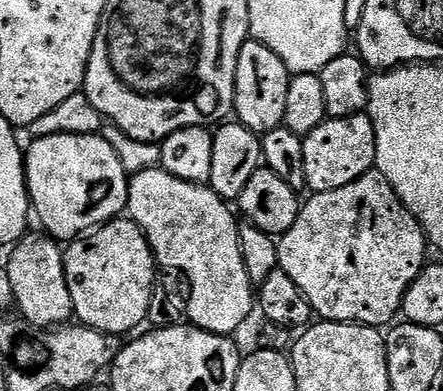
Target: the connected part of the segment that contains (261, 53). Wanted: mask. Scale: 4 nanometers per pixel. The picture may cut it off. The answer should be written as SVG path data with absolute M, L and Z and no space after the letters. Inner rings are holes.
M248 41L240 49L240 57L236 65L236 93L234 94L234 110L237 122L252 129L259 137L266 132L283 126L284 104L288 102L288 85L292 76L290 70L268 49L268 45L260 45Z

